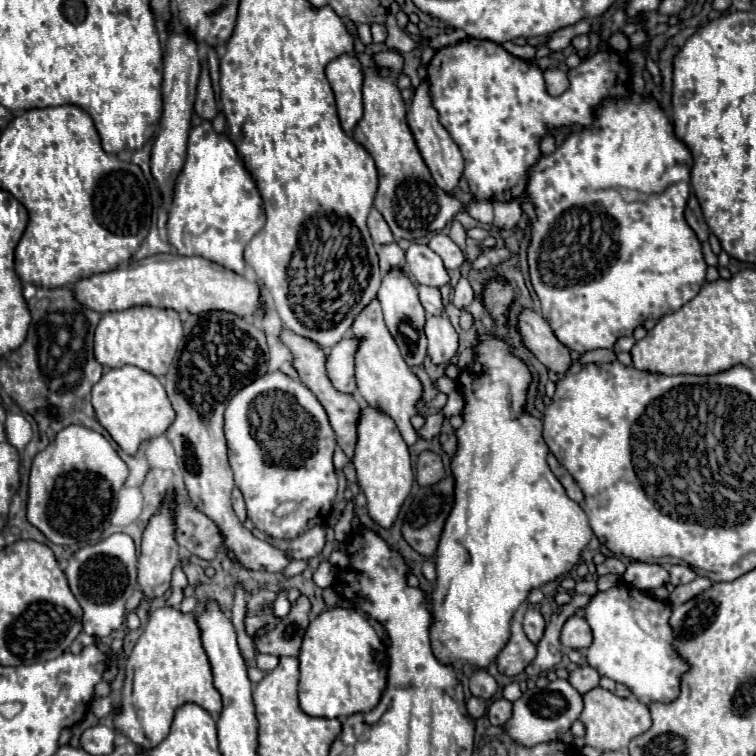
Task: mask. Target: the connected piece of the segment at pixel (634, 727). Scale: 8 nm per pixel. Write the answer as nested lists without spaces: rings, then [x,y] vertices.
[[[596,686],[586,694],[582,694],[582,700],[584,700],[584,710],[580,714],[580,722],[586,728],[582,744],[594,746],[598,750],[624,750],[632,738],[636,738],[638,734],[646,732],[652,726],[650,710],[640,700],[620,698],[602,686]]]

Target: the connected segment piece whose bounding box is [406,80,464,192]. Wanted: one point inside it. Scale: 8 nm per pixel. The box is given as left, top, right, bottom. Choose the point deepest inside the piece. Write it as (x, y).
(442, 157)

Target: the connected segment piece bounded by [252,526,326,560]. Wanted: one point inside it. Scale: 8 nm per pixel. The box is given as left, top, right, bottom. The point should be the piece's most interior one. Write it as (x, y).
(307, 545)

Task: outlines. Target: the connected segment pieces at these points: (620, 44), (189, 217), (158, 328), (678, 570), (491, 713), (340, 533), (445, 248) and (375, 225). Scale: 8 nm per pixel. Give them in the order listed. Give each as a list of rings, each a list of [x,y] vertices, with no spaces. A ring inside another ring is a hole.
[[[616,34],[609,37],[607,45],[618,52],[627,52],[630,47],[628,37],[622,34]]]
[[[202,122],[200,126],[194,126],[190,130],[188,138],[188,156],[184,170],[178,176],[176,188],[174,188],[174,200],[168,212],[168,242],[176,248],[182,256],[202,256],[206,260],[212,260],[228,270],[234,270],[236,274],[244,274],[244,246],[254,238],[256,232],[264,226],[264,208],[262,198],[258,194],[258,188],[250,174],[246,172],[240,156],[236,154],[236,148],[226,138],[226,134],[216,134],[212,130],[210,122]]]
[[[136,306],[122,312],[108,312],[102,316],[94,332],[94,358],[104,368],[122,368],[132,364],[160,378],[168,372],[182,338],[182,322],[174,310]]]
[[[686,564],[680,566],[670,566],[670,584],[672,586],[680,586],[680,584],[688,584],[696,578],[696,572],[692,568],[688,568]]]
[[[504,698],[494,700],[488,708],[488,718],[490,718],[490,724],[494,724],[494,726],[504,726],[510,714],[512,714],[512,702],[508,702]]]
[[[349,502],[347,507],[343,511],[341,518],[333,528],[335,539],[338,542],[342,542],[346,540],[347,533],[351,530],[352,531],[352,519],[354,516],[353,512],[353,503]]]
[[[434,234],[432,240],[428,242],[428,246],[442,258],[446,268],[460,268],[464,262],[464,254],[462,250],[446,236],[446,234]]]
[[[376,208],[370,210],[370,216],[368,216],[368,230],[370,230],[370,236],[372,236],[372,240],[374,240],[376,246],[378,246],[378,244],[394,242],[394,236],[392,236],[388,224],[384,222],[382,214],[380,214]]]

